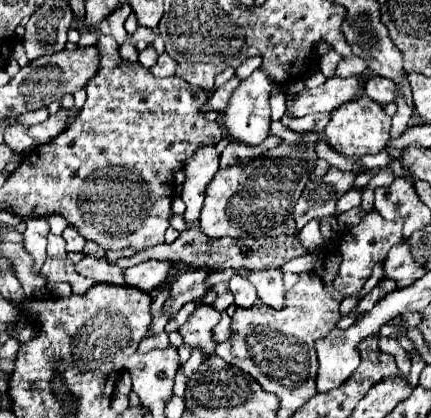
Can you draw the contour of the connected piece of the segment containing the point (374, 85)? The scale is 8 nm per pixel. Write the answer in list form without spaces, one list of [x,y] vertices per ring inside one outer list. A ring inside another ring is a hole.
[[[369,76],[367,82],[365,82],[365,94],[375,100],[377,104],[385,106],[389,102],[395,100],[395,84],[389,80],[389,78],[383,78],[383,76]]]

